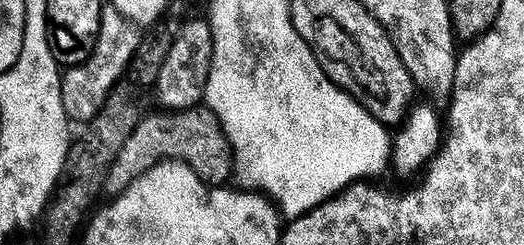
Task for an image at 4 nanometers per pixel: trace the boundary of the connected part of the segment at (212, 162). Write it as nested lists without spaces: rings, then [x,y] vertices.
[[[197,106],[186,110],[155,110],[141,115],[138,126],[122,142],[112,165],[108,167],[107,187],[119,194],[134,178],[162,160],[179,160],[202,178],[209,178],[216,172],[215,183],[227,185],[234,172],[232,163],[232,143],[226,138],[216,115],[207,106]]]

